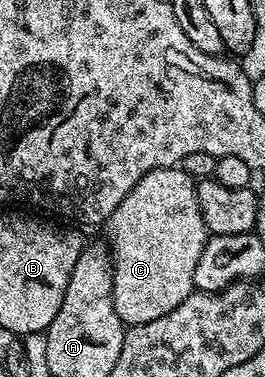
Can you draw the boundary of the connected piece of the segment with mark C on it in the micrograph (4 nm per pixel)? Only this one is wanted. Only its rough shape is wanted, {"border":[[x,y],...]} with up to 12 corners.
{"border":[[178,165],[110,213],[114,309],[158,321],[192,294],[210,237]]}

